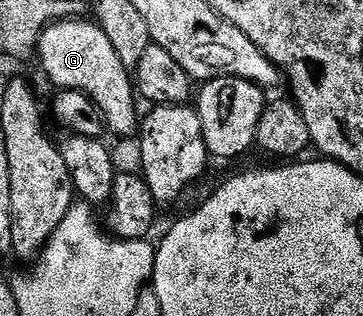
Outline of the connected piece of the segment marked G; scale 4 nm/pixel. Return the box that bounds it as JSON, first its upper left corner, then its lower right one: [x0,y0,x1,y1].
[41,20,139,136]

